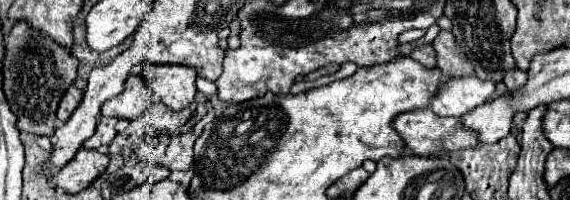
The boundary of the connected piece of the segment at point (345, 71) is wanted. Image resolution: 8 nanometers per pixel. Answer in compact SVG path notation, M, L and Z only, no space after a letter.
M348 62L340 66L339 70L336 73L324 75L322 77L326 77L326 79L328 79L328 84L330 84L334 81L352 76L357 71L357 69L358 67L355 63Z

